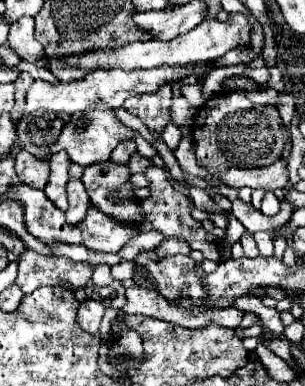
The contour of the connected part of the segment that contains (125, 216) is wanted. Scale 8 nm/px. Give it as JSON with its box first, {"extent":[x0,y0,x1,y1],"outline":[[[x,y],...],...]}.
{"extent":[82,161,140,221],"outline":[[[110,161],[90,165],[84,169],[82,183],[92,205],[100,211],[118,221],[140,221],[140,207],[132,193],[130,171],[126,165],[112,165]]]}

